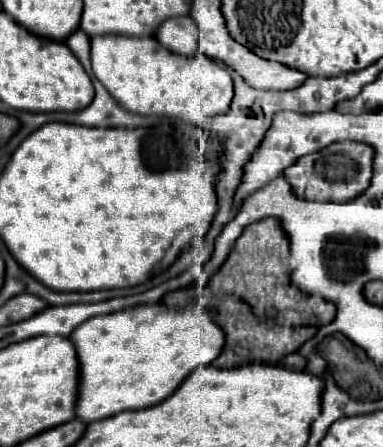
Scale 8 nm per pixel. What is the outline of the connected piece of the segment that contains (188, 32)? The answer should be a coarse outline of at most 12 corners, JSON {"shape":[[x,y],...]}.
{"shape":[[190,16],[170,18],[156,40],[174,54],[198,52],[198,26]]}

